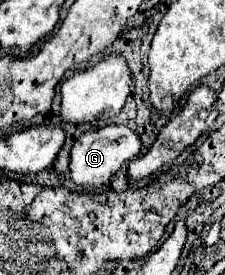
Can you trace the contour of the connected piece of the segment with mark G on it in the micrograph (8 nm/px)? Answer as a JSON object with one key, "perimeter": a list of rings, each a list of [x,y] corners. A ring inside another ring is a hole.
{"perimeter":[[[110,124],[94,132],[84,132],[70,150],[70,178],[76,186],[98,190],[108,184],[108,180],[120,170],[124,162],[136,160],[140,154],[140,138],[128,126]]]}

